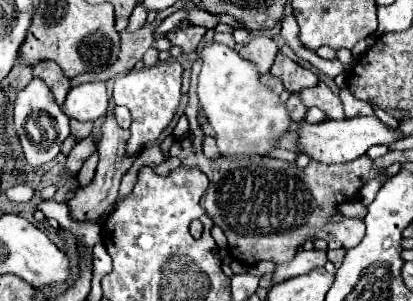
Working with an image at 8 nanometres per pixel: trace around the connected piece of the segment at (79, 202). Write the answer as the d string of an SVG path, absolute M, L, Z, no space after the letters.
M108 115L104 119L104 125L102 125L102 139L98 143L98 155L100 155L100 161L98 161L98 167L96 167L96 175L92 179L92 183L88 187L80 187L74 197L68 201L70 205L70 213L72 217L76 217L78 221L92 221L92 223L98 223L98 217L108 211L112 207L112 203L116 201L118 197L118 187L120 187L120 179L124 177L124 173L130 169L130 165L136 161L136 157L128 157L124 147L126 147L126 141L128 141L128 129L122 129L116 125L114 117Z

